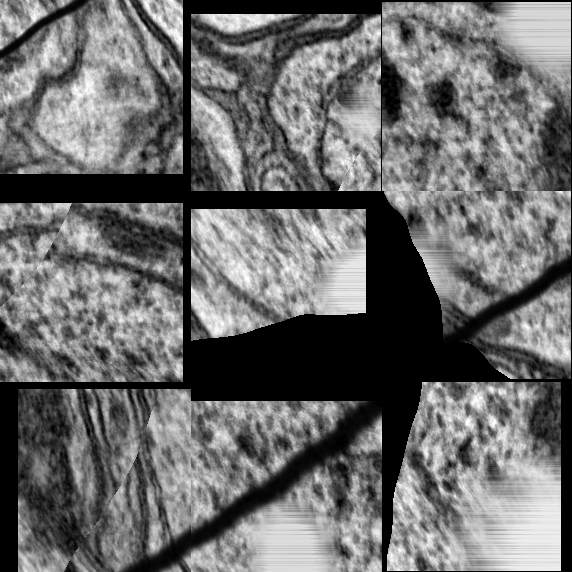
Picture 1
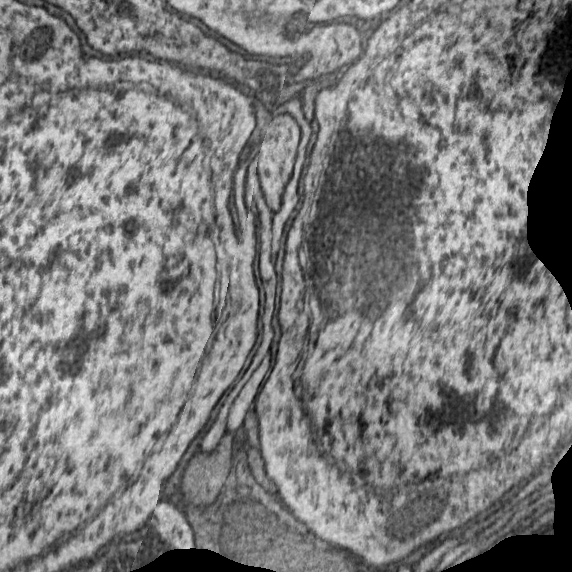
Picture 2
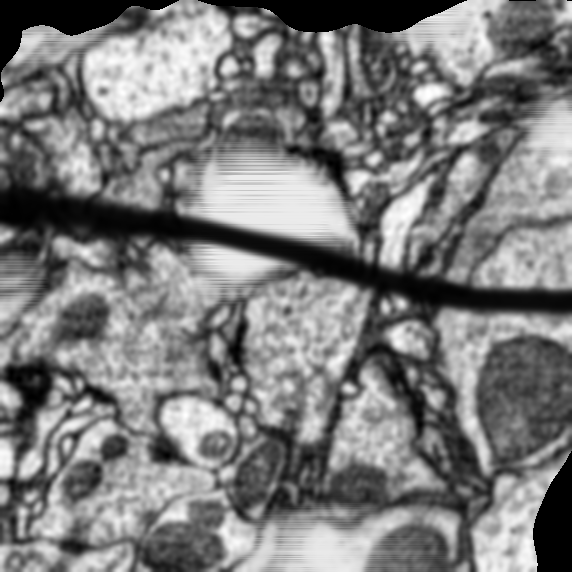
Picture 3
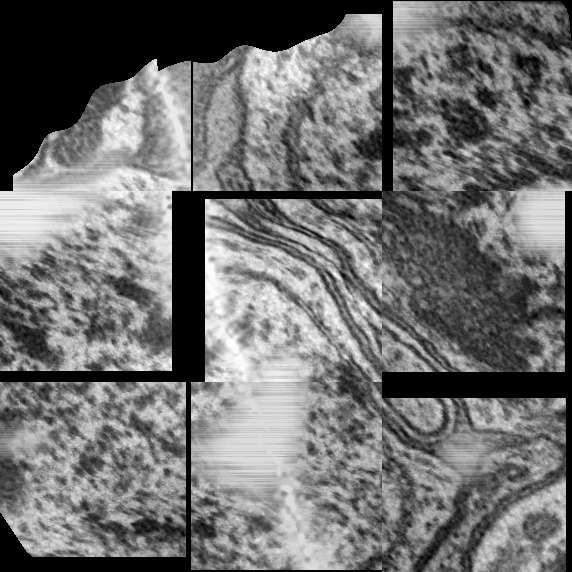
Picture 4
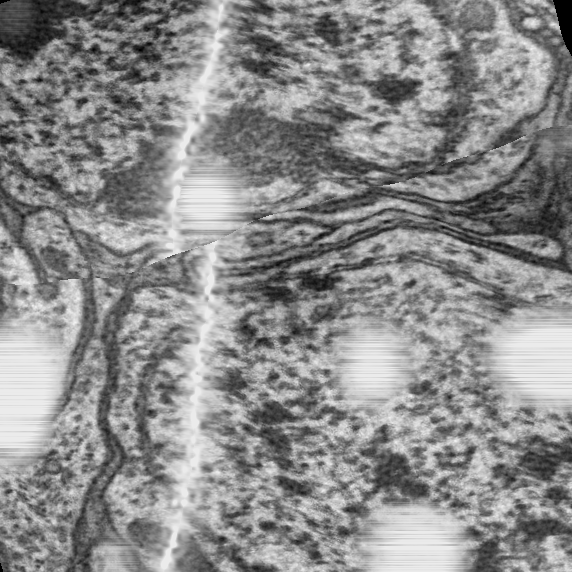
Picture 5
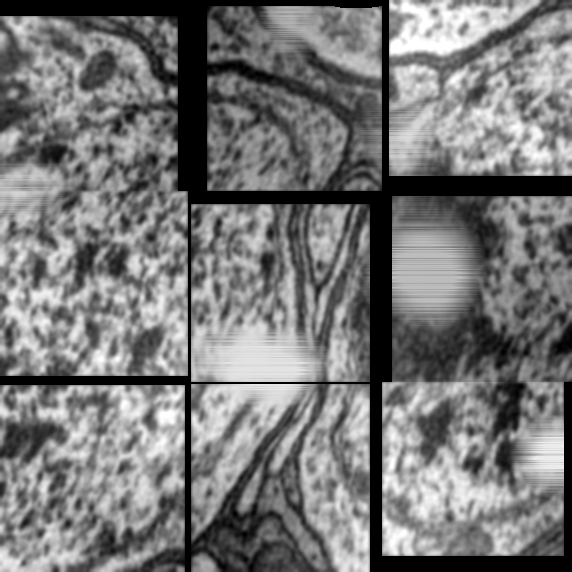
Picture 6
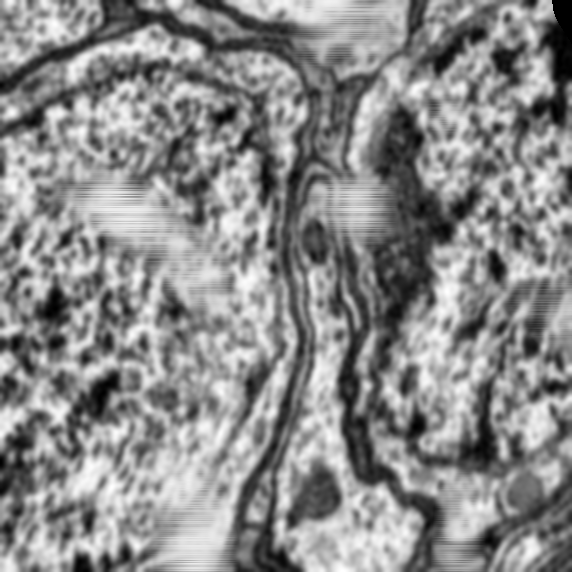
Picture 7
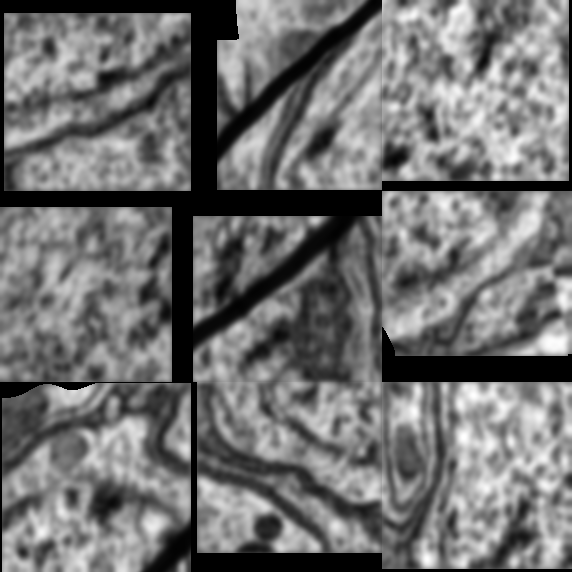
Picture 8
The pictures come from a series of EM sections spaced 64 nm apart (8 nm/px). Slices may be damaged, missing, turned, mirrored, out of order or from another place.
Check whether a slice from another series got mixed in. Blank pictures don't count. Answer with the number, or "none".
3

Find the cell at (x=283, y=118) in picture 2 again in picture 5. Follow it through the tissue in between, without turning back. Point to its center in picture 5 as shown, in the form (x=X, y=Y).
(x=238, y=240)

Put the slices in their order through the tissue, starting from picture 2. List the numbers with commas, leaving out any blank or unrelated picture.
2, 6, 4, 5, 1, 7, 8

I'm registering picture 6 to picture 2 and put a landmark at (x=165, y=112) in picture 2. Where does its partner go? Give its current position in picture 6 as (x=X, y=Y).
(x=259, y=127)

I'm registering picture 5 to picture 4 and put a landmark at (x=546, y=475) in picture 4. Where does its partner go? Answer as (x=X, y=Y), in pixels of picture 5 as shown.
(x=32, y=246)

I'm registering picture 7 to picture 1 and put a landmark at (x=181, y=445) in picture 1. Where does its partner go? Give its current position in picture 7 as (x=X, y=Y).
(x=241, y=250)

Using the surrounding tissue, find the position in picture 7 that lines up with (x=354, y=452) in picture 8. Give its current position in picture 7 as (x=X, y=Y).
(x=164, y=74)

